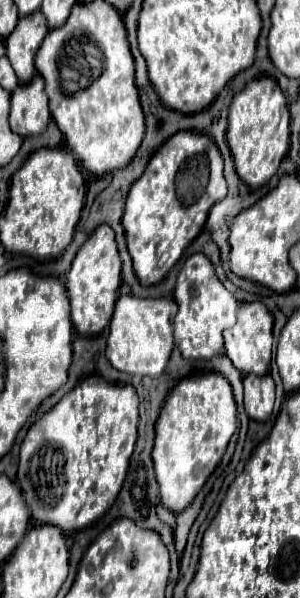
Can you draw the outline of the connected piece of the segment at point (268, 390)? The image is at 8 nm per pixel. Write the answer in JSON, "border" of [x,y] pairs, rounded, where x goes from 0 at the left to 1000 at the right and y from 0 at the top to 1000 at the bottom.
{"border":[[[820,627],[813,630],[813,677],[827,697],[853,704],[893,704],[913,681],[913,637],[900,627]]]}

